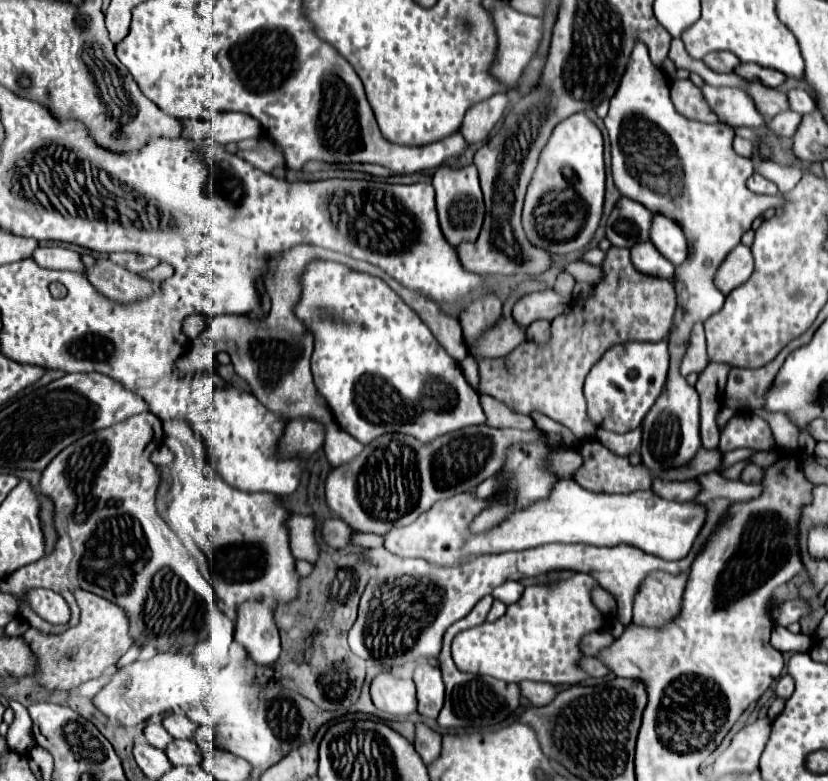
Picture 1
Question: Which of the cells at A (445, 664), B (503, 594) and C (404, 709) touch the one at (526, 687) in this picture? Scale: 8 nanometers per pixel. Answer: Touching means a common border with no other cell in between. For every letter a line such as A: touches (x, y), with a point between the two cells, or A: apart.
A: touches (519, 689)
B: apart
C: apart

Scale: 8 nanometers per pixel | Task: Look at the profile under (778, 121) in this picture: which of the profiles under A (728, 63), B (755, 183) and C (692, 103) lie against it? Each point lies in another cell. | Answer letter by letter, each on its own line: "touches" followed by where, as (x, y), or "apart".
A: apart
B: apart
C: apart

